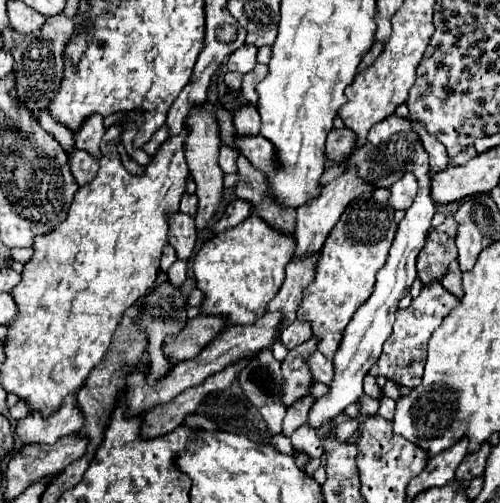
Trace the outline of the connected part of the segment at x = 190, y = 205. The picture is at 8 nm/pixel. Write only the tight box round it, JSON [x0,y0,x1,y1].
[180,194,198,216]

